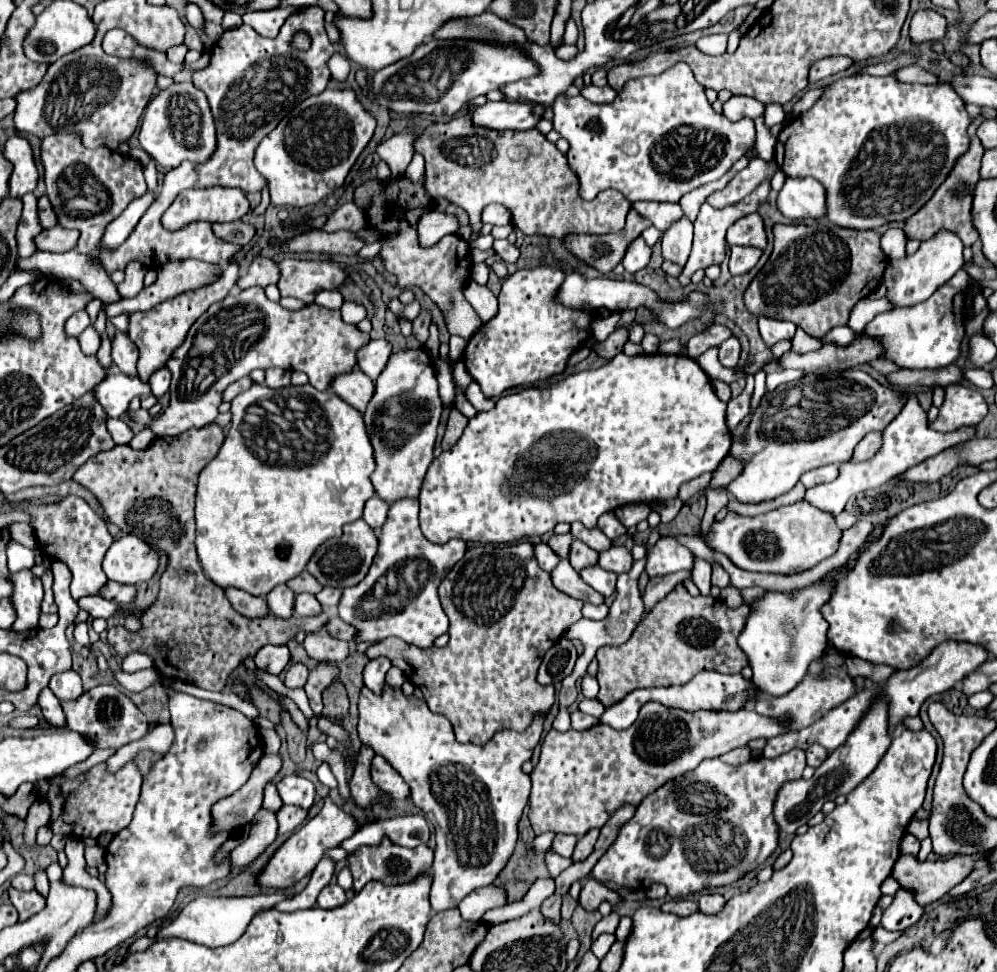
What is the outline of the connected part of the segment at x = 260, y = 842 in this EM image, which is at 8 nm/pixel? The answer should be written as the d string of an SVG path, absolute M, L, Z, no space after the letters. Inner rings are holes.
M260 808L250 826L249 838L231 852L231 864L233 866L249 864L277 836L277 816L275 816L275 812L271 812L267 808Z

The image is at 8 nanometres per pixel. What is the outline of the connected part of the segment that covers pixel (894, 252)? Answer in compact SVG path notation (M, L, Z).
M891 228L891 230L883 232L881 248L883 248L883 252L887 254L889 260L893 260L893 258L905 258L907 256L905 244L907 244L907 236L905 236L903 230Z

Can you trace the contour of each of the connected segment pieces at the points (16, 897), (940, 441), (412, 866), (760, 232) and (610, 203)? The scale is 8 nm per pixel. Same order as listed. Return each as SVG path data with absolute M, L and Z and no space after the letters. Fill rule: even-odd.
M9 888L9 898L11 898L11 904L19 912L19 920L27 920L29 916L33 916L45 908L45 896L37 890L19 892L19 890Z
M911 394L907 404L903 406L903 410L899 412L899 416L883 430L883 448L879 448L879 452L875 456L871 456L871 460L843 462L839 466L839 476L833 482L825 482L825 484L817 484L817 486L809 488L805 500L809 504L815 504L817 508L837 516L845 508L845 504L851 496L889 482L891 478L899 476L901 472L909 470L915 464L939 454L941 450L945 450L953 444L959 444L961 440L971 440L977 432L977 426L967 426L967 428L959 428L959 430L949 432L949 434L941 434L941 432L935 432L927 426L926 417L927 413L919 406L919 400Z
M383 838L381 844L377 844L377 846L357 848L355 852L351 852L347 856L347 862L349 862L351 874L353 874L353 892L359 892L371 880L379 880L385 886L417 880L419 876L423 876L423 874L429 872L431 864L433 864L433 852L425 844L423 846L417 846L417 850L413 850L413 848L405 848L405 846L393 844L391 840Z
M747 214L747 216L739 218L735 224L731 224L731 228L727 230L727 244L765 248L767 236L765 236L761 216L759 214Z
M459 114L449 122L427 126L413 142L415 152L425 158L427 196L449 198L469 214L471 240L481 228L481 210L491 204L503 204L511 212L511 224L523 234L541 234L563 238L567 232L609 234L625 226L625 216L631 204L621 192L603 190L595 200L583 202L579 196L579 178L571 172L567 156L555 144L531 130L481 130L471 126L467 114ZM467 162L467 164L457 164Z

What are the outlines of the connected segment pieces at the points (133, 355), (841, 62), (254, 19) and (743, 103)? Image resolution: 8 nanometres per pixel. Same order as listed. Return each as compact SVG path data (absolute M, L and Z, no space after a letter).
M117 332L115 340L113 340L111 358L113 358L113 364L115 364L121 372L125 372L127 376L135 376L135 374L137 374L139 350L135 348L135 344L129 340L127 334Z
M831 56L831 58L823 58L823 60L817 60L811 70L809 70L809 82L815 84L823 78L829 78L833 74L839 74L839 72L845 72L847 68L853 66L853 60L847 58L847 56Z
M285 6L285 8L275 8L271 12L247 12L243 14L243 24L249 24L251 28L255 28L259 34L263 36L269 36L269 38L275 38L281 24L285 22L285 18L289 14L293 14L297 8L291 8L291 6Z
M731 96L725 104L723 104L723 116L727 116L727 120L737 122L741 118L759 118L763 116L765 106L753 98L747 96Z

